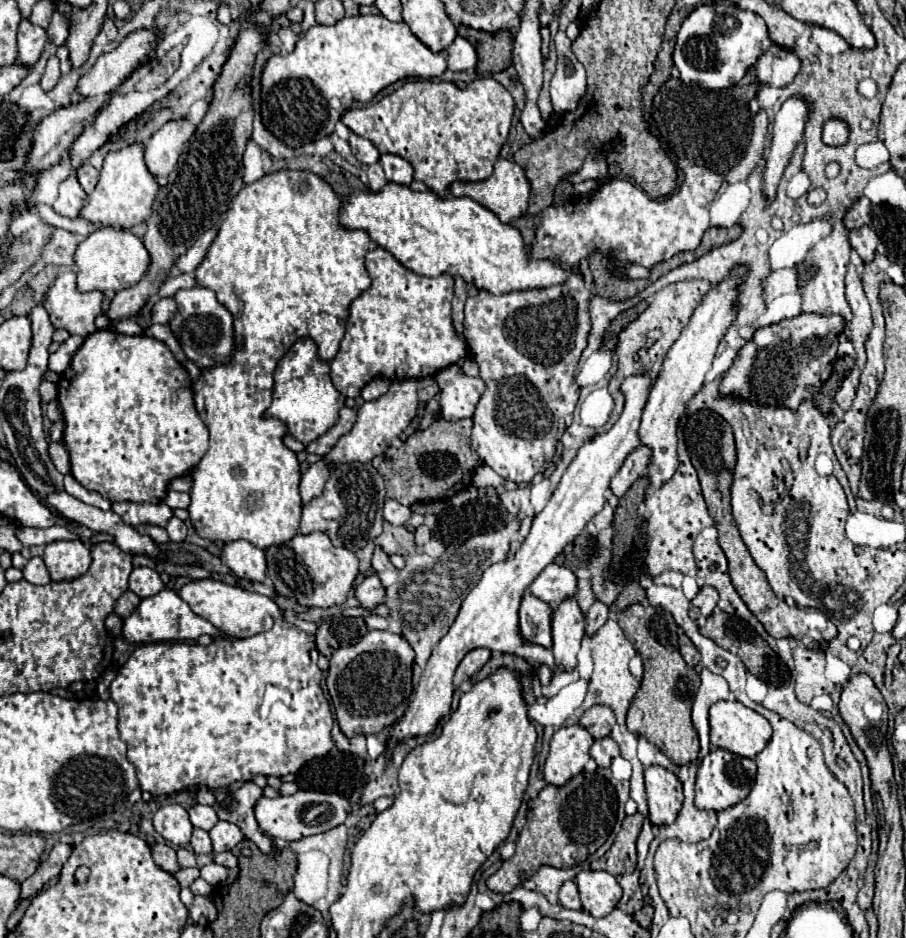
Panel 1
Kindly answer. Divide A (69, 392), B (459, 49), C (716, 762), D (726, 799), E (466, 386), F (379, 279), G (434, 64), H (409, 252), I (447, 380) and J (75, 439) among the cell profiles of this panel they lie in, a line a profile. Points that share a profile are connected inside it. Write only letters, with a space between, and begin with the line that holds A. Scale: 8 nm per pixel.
A J
B
C D
E I
F
G
H

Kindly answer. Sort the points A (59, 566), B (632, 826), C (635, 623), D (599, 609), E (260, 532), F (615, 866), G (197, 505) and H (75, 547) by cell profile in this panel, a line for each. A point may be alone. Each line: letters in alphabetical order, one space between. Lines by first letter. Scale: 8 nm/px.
A H
B F
C
D
E G

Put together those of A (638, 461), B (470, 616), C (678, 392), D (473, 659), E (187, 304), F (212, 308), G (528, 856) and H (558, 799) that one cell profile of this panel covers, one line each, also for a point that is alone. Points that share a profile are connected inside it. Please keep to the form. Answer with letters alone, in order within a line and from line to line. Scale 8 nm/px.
A
B
C
D
E F
G H

